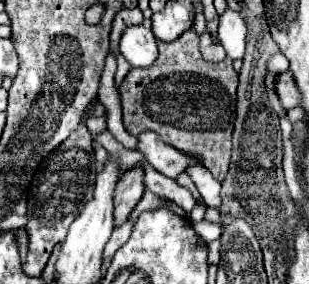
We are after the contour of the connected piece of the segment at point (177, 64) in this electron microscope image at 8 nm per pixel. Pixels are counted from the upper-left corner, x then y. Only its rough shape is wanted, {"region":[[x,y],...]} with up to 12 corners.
{"region":[[200,35],[158,43],[120,85],[124,127],[224,181],[238,75]]}

